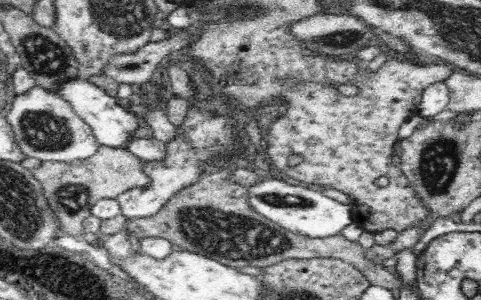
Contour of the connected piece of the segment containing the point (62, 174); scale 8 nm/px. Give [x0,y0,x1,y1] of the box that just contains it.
[32,145,151,236]

